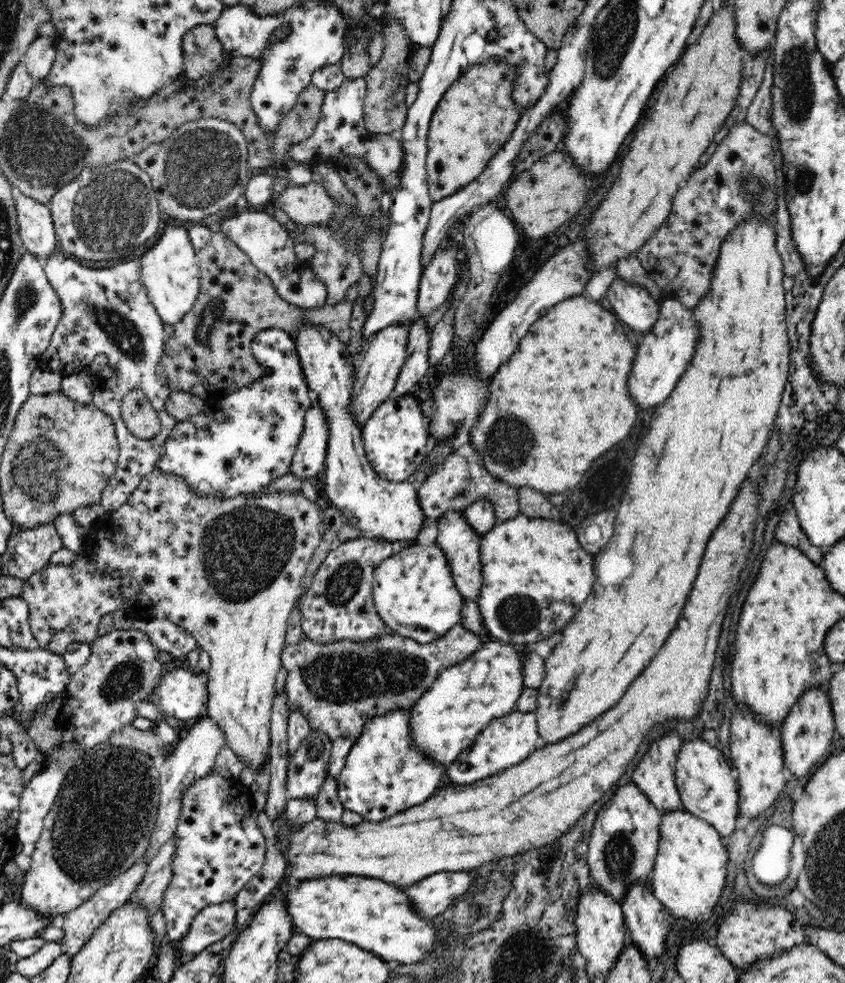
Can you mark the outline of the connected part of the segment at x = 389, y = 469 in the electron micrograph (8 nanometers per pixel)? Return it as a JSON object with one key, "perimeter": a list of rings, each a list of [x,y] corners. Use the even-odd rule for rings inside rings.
{"perimeter":[[[414,398],[384,400],[362,427],[362,441],[366,457],[380,477],[393,482],[407,481],[418,466],[424,464],[431,441],[428,439],[428,422]]]}

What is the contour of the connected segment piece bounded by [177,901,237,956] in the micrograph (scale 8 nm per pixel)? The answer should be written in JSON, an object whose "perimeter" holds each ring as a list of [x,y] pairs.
{"perimeter":[[[233,901],[228,902],[228,904],[214,904],[214,906],[204,908],[204,910],[194,918],[189,932],[179,941],[180,944],[178,944],[177,947],[177,955],[200,954],[200,952],[206,950],[211,944],[225,938],[236,923],[236,912]]]}

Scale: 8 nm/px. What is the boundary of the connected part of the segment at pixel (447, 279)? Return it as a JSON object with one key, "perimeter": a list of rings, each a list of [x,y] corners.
{"perimeter":[[[455,244],[449,249],[440,247],[435,257],[431,257],[427,266],[422,268],[416,306],[418,318],[426,319],[446,302],[456,282],[457,256],[459,249]]]}

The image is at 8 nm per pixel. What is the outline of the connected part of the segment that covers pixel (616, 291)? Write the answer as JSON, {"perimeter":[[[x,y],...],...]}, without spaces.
{"perimeter":[[[614,279],[607,292],[614,314],[632,330],[646,334],[659,317],[660,301],[652,298],[648,290],[638,283]]]}

